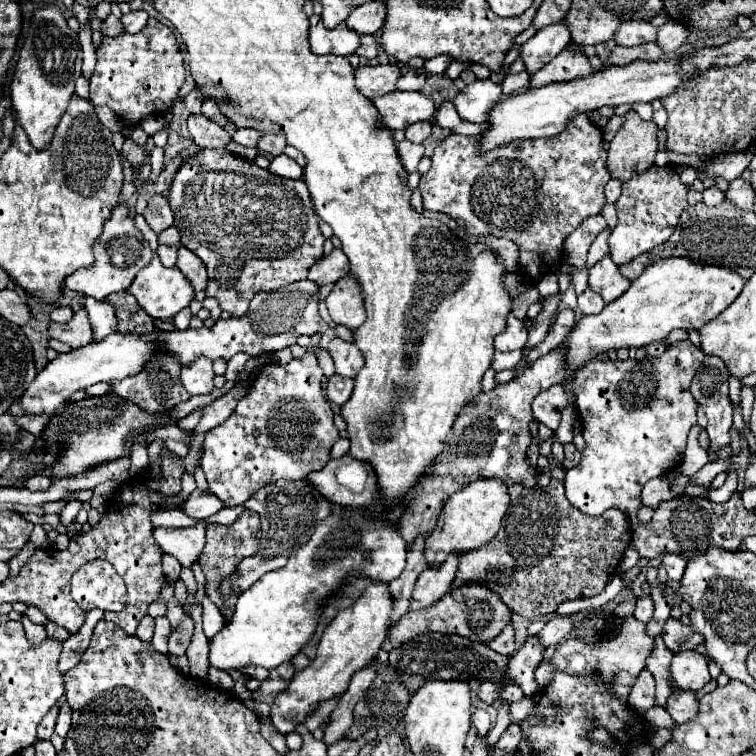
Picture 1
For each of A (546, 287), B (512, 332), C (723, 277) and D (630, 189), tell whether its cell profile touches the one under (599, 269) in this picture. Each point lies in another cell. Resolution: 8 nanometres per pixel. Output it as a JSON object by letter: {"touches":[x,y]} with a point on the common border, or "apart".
{"A":"apart","B":"apart","C":{"touches":[621,294]},"D":{"touches":[613,260]}}

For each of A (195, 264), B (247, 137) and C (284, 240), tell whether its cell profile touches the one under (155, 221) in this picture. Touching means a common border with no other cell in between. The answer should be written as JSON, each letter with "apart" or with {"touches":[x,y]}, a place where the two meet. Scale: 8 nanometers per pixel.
{"A":"apart","B":"apart","C":{"touches":[172,212]}}

